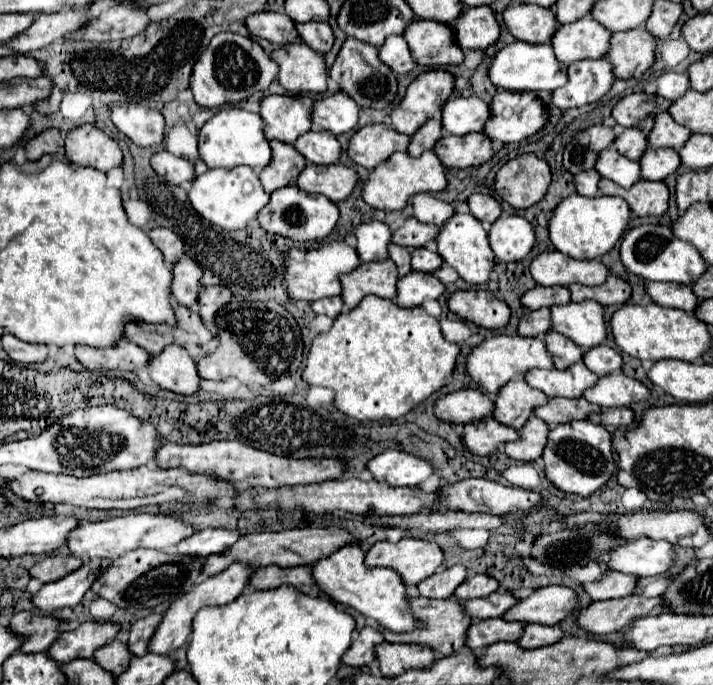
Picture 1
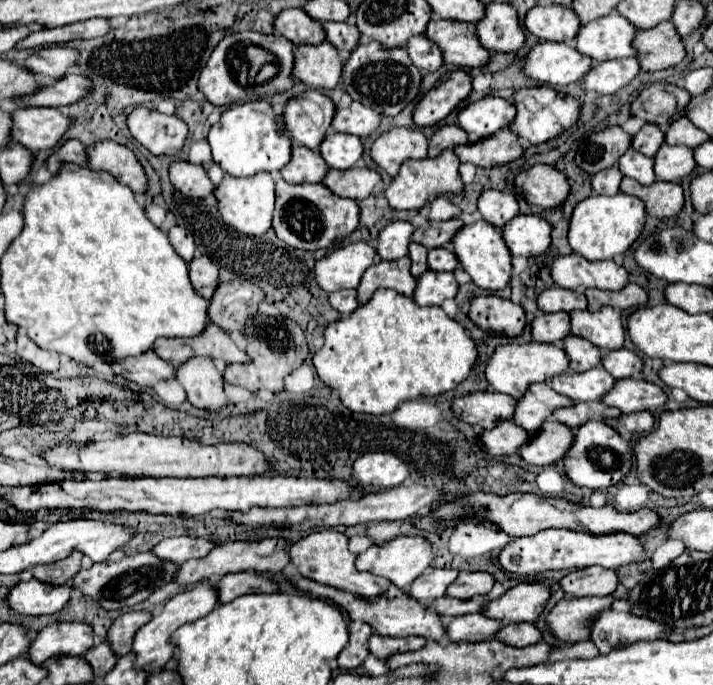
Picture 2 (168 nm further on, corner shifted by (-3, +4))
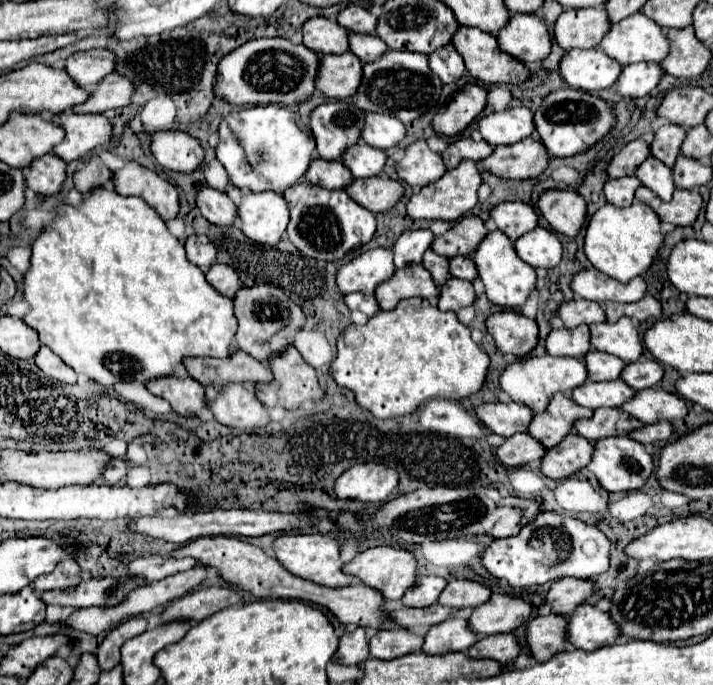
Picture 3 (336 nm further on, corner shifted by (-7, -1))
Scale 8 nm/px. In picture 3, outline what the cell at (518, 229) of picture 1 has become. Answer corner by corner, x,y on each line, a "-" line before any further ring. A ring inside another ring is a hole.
536,227
534,231
516,239
514,247
518,257
536,269
552,269
562,259
562,245
558,237
542,227

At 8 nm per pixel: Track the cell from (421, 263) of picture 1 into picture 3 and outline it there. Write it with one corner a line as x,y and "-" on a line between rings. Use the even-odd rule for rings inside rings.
460,255
460,257
452,257
450,259
450,275
452,277
458,277
458,279
474,281
478,277
478,269
474,267
472,257

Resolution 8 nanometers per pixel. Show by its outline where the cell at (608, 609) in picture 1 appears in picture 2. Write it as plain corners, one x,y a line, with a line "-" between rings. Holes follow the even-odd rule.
614,596
604,598
564,598
548,614
548,626
564,642
590,638
590,624
598,612
610,610

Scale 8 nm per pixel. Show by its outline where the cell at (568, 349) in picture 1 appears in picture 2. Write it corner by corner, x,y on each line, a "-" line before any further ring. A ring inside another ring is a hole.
574,334
566,336
566,340
562,340
562,344
564,344
564,350
570,358
570,370
572,372
586,372
586,370
600,364
602,354
594,344
586,342

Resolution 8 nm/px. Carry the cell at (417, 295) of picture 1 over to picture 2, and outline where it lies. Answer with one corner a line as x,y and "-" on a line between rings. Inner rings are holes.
426,270
424,274
416,276
416,288
412,300
418,306
440,306
446,298
454,298
458,292
458,284
452,272
434,272

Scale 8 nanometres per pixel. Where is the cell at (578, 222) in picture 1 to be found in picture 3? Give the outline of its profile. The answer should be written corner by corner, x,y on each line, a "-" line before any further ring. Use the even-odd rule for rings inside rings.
634,201
630,207
614,207
606,203
600,207
586,229
586,257
588,261
608,277
614,277
620,283
630,281
632,277
644,275
654,257
658,255
658,249
662,247
664,233
660,229
660,219
648,205

